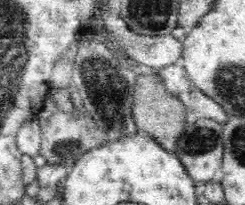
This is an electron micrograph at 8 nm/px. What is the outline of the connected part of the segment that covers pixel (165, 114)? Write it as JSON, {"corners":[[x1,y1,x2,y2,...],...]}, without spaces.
{"corners":[[156,73,137,74,133,95,132,115,138,132,145,132,159,141,171,154,177,154,177,142,185,132,187,109,176,96,169,94]]}

